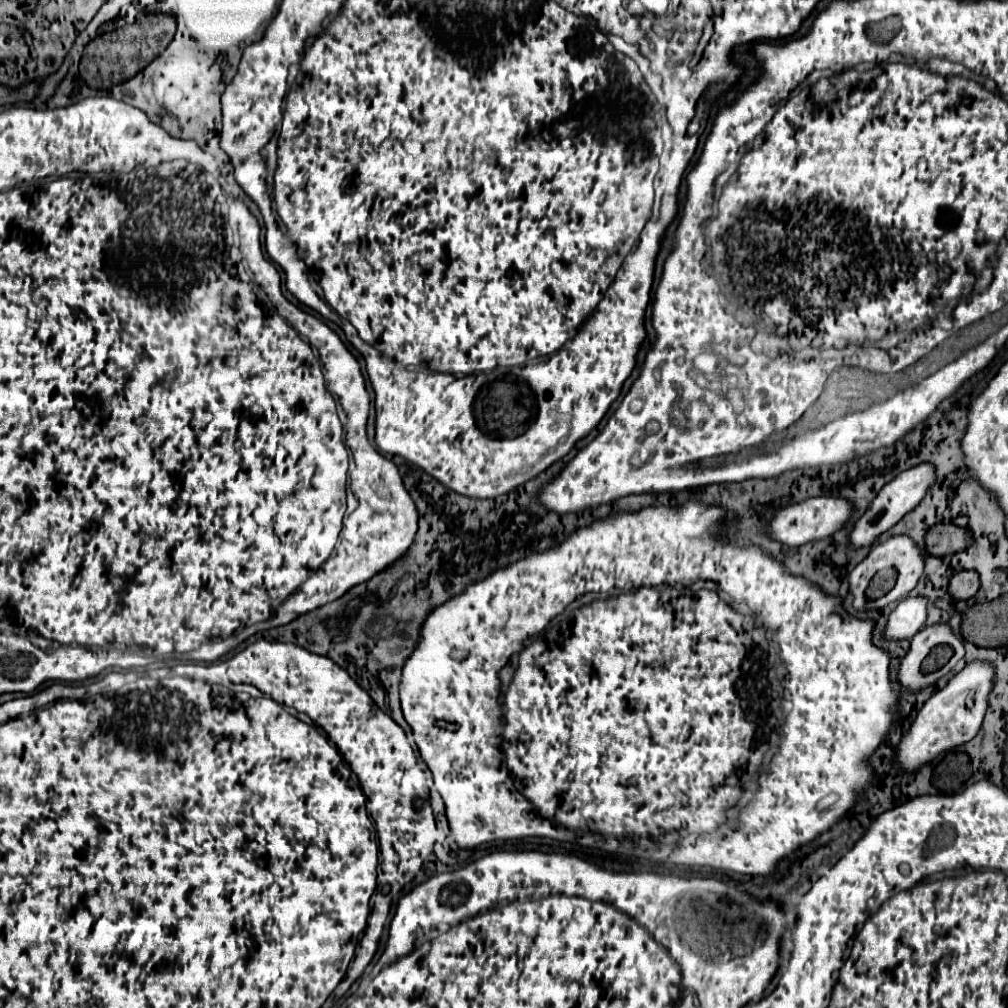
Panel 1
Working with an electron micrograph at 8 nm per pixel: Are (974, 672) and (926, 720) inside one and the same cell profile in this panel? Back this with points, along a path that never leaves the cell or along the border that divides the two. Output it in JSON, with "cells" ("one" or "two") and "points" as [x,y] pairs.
{"cells":"one","points":[[945,695]]}

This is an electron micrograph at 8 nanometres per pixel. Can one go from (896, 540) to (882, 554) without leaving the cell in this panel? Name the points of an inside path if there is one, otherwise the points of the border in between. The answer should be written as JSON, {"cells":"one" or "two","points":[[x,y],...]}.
{"cells":"one","points":[[888,549]]}

